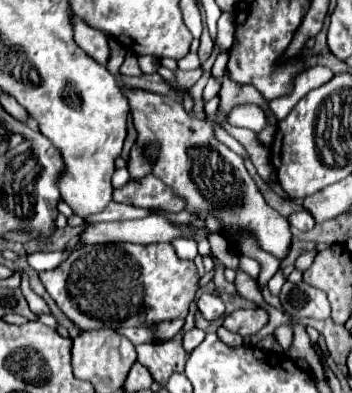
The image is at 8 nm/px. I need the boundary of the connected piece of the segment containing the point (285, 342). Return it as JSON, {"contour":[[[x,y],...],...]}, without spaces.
{"contour":[[[284,325],[284,327],[278,327],[276,337],[278,337],[278,343],[280,343],[282,351],[288,353],[288,349],[292,347],[292,341],[294,341],[294,331],[292,331],[292,327],[286,327],[286,325]]]}

